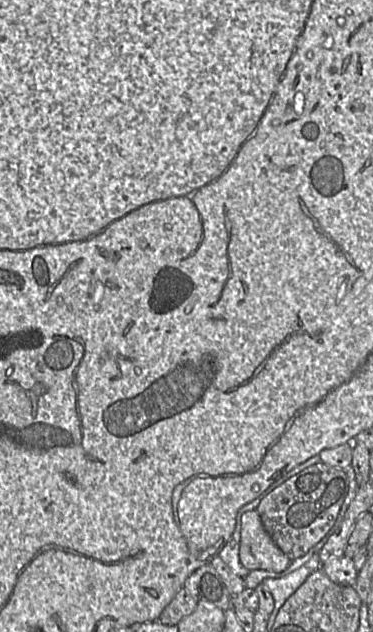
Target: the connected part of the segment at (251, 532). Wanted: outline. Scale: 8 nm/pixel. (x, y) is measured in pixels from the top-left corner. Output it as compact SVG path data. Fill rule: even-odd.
M256 509L241 518L239 559L249 571L284 571L292 562L265 530Z

